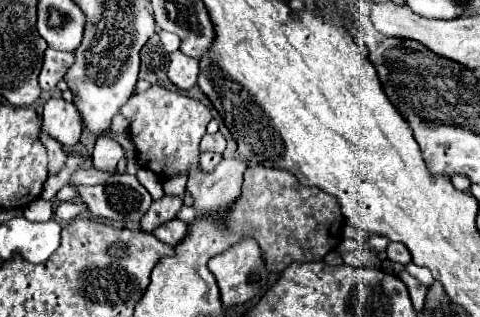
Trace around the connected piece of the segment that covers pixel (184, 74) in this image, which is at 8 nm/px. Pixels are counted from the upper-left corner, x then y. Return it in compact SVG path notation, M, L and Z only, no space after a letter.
M181 51L171 53L171 63L169 63L169 81L175 83L179 89L191 89L197 81L197 73L199 73L199 61L195 61L193 57L187 57Z

